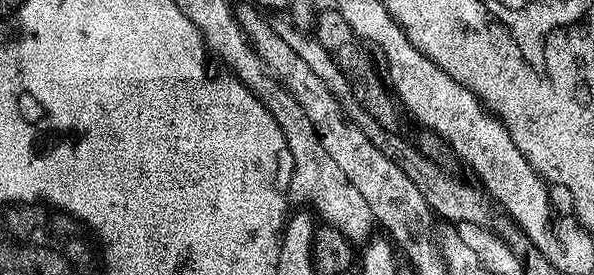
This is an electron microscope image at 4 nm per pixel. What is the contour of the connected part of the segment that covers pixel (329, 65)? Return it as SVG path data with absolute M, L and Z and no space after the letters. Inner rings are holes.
M289 19L274 20L272 26L279 35L279 39L283 39L283 43L287 43L287 47L292 47L307 63L307 67L311 67L311 71L315 71L315 75L319 75L319 79L323 79L323 83L327 83L327 91L331 91L331 95L335 95L335 99L339 99L343 111L347 111L347 115L360 127L363 135L367 135L367 139L371 139L371 143L375 143L375 147L379 147L379 151L383 151L383 155L387 155L387 159L391 159L391 163L398 165L407 174L407 179L411 179L411 183L415 183L415 187L419 187L419 192L423 194L423 199L427 199L427 207L431 207L434 218L441 220L442 217L445 223L452 223L454 226L459 223L475 223L486 227L493 225L491 223L494 206L491 204L490 198L480 188L475 185L474 187L467 185L452 177L451 174L444 173L437 166L438 162L425 156L416 144L411 145L404 141L400 132L389 133L383 127L379 127L379 123L375 123L375 119L371 119L371 115L367 115L367 111L363 111L359 99L355 99L355 95L351 95L351 86L347 83L347 79L343 79L343 71L339 71L339 67L335 67L335 59L331 59L331 55L327 55L327 51L323 51L323 43L319 43L316 36L310 35L306 30L298 29Z

